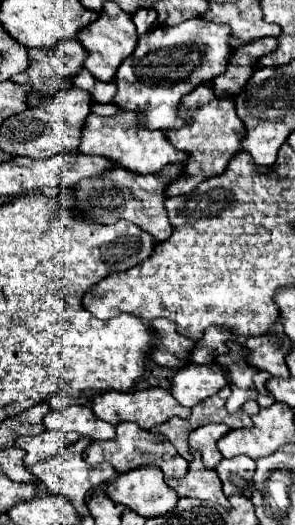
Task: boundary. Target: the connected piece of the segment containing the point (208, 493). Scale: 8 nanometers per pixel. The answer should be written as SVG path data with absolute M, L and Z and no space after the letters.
M199 457L189 463L189 471L187 471L187 475L183 479L166 479L166 483L177 493L185 495L185 497L205 499L205 501L219 503L219 505L223 505L227 509L231 508L229 499L223 493L223 485L221 485L221 479L219 479L217 471L207 469L201 463Z

